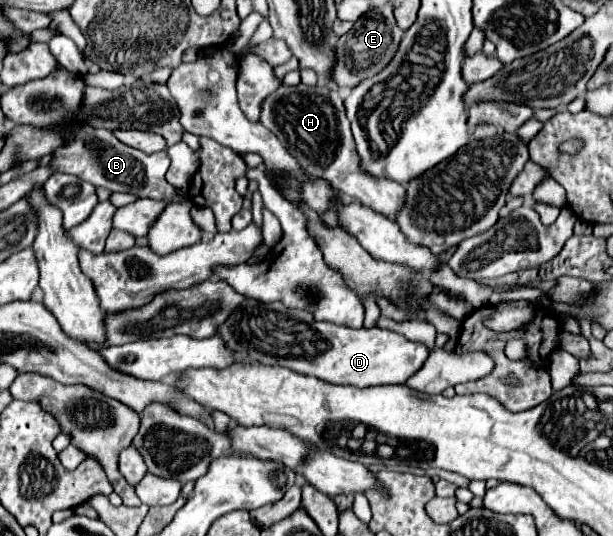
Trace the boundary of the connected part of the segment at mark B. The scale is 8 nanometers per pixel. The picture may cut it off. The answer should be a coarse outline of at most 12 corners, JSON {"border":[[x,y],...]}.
{"border":[[77,127],[49,167],[95,187],[183,203],[167,151]]}

